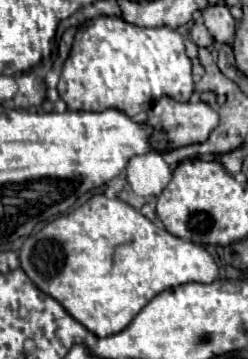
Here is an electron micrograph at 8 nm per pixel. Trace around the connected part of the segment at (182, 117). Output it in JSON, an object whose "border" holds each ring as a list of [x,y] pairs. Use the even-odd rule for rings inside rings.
{"border":[[[160,97],[154,103],[154,107],[148,111],[144,125],[152,129],[150,149],[166,153],[166,151],[174,151],[174,149],[188,147],[194,143],[204,143],[210,131],[218,125],[218,113],[202,101],[200,103],[178,103],[170,97]]]}

